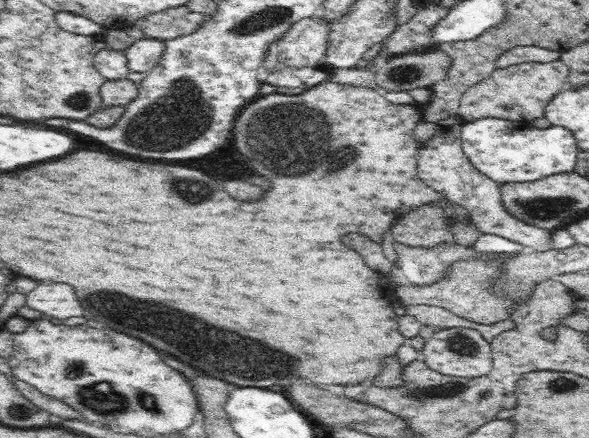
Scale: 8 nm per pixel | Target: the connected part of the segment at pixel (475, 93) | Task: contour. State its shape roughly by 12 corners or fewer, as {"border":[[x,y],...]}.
{"border":[[564,62],[495,67],[462,95],[464,123],[543,117]]}

